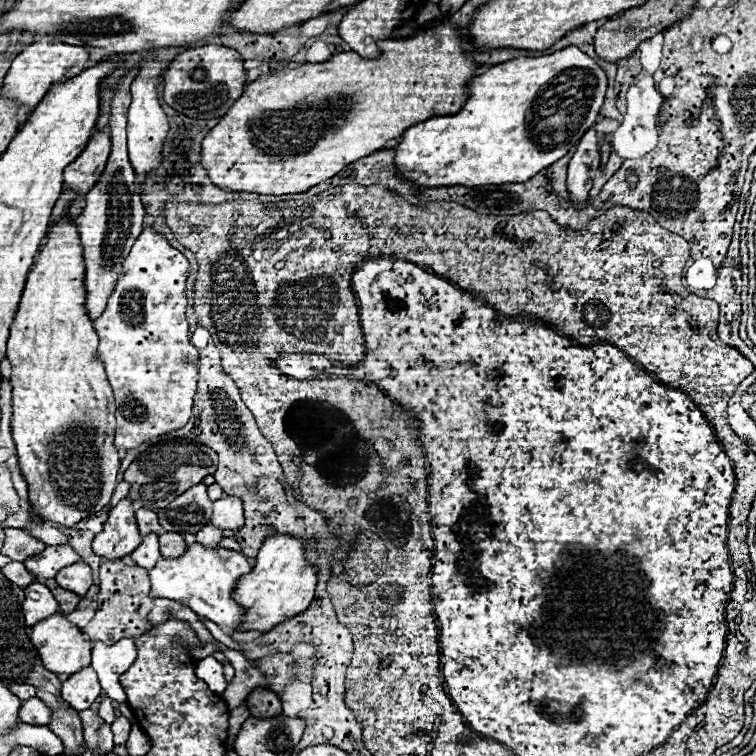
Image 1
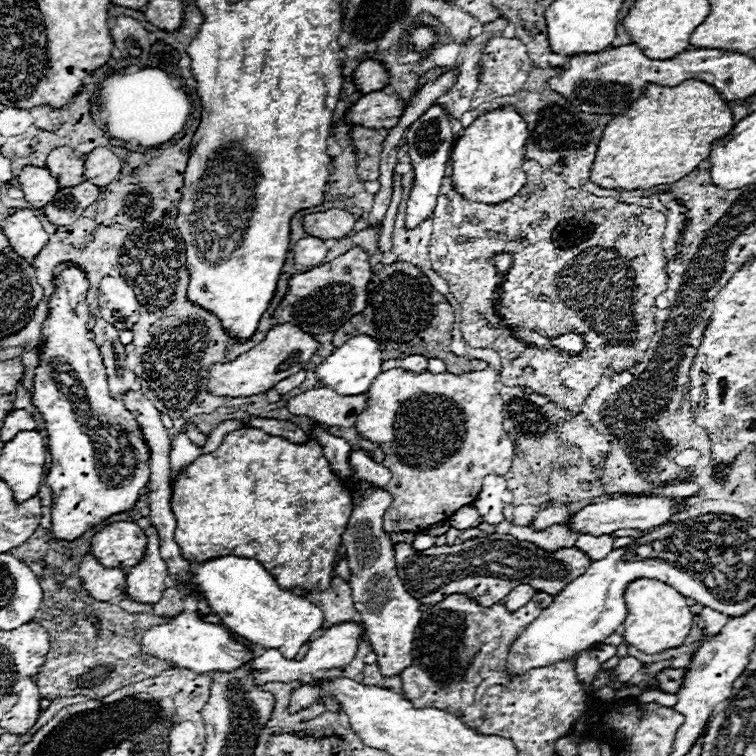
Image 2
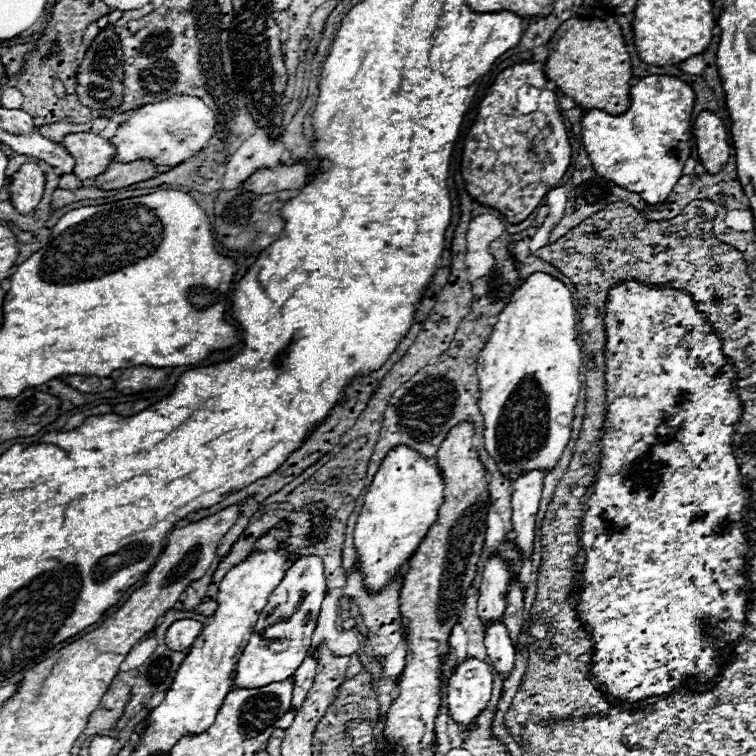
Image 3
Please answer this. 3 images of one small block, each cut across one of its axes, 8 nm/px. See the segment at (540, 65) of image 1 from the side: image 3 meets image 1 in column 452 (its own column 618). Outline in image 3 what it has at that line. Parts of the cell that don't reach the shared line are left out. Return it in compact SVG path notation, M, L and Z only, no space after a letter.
M644 76L630 88L630 108L624 114L612 116L604 110L586 110L582 116L582 140L592 160L592 166L600 176L612 180L614 184L626 188L628 192L636 192L648 204L660 204L668 198L674 184L682 176L684 162L690 158L692 148L692 106L694 106L694 90L674 78L674 76Z

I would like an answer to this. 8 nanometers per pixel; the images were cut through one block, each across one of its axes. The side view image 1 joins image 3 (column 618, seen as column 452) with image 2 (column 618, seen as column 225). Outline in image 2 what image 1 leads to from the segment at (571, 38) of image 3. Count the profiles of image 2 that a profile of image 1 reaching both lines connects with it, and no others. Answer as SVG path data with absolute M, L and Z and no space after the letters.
M686 80L674 88L648 86L646 94L632 102L630 112L614 116L604 128L590 178L602 188L616 190L672 184L706 160L714 140L726 138L734 124L728 102L710 84Z

